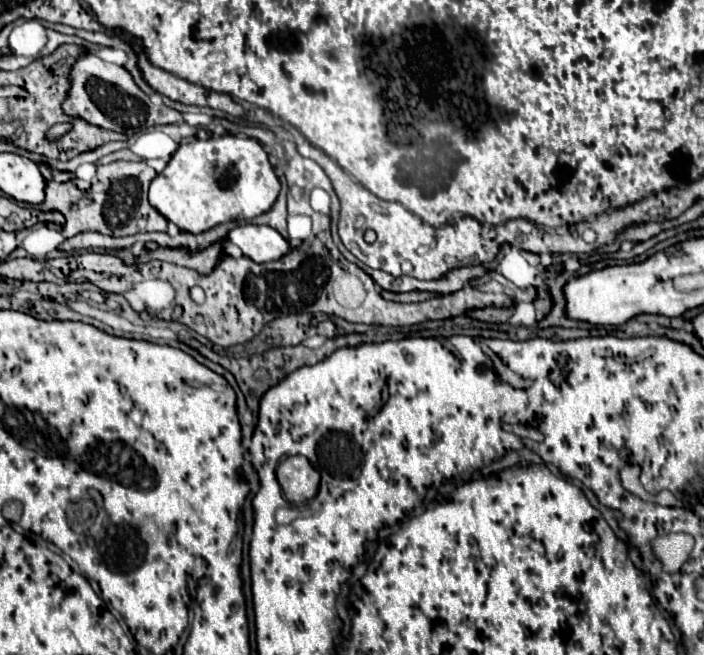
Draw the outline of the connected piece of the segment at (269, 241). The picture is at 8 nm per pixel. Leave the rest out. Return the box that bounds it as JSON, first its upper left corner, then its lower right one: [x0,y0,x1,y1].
[226,226,288,262]

